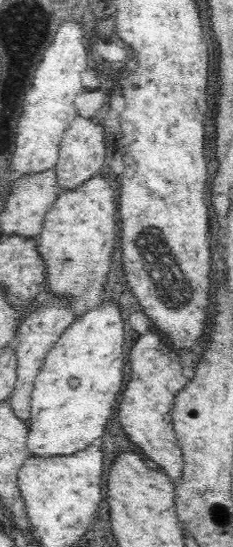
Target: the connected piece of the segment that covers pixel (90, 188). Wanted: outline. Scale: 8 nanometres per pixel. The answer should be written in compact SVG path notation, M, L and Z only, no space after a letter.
M97 172L90 176L77 187L61 189L59 196L53 201L49 212L45 214L41 232L38 234L38 249L46 263L46 286L57 293L67 293L72 297L69 306L73 307L75 316L80 315L93 305L97 304L101 298L97 298L97 292L101 286L105 286L105 276L109 274L111 265L111 250L113 242L117 236L117 226L115 226L115 214L117 214L117 204L115 204L115 190L109 184L109 174L105 176L103 172Z

